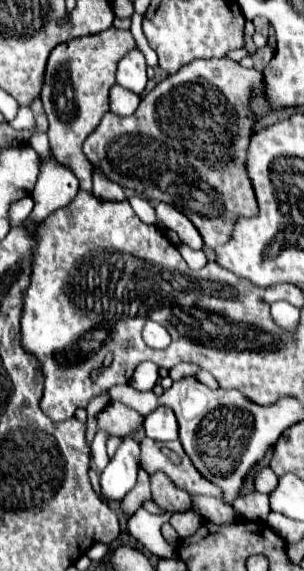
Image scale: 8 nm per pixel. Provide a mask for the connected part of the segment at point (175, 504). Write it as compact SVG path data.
M163 472L151 476L153 502L167 512L185 512L191 508L191 498L185 490L179 490Z

